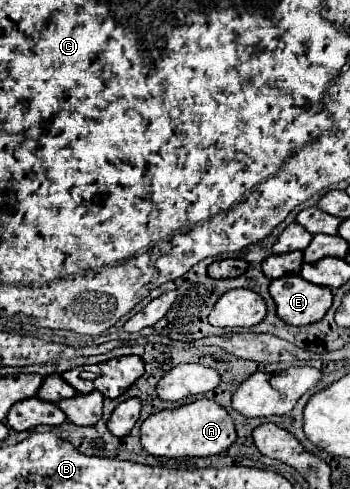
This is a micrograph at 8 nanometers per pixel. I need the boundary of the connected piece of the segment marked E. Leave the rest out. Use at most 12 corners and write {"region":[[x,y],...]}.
{"region":[[297,274],[269,286],[277,316],[291,326],[319,322],[331,290]]}

